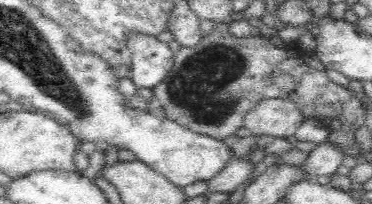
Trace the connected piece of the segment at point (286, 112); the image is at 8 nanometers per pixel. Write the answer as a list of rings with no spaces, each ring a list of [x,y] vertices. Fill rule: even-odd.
[[[267,98],[245,115],[245,126],[252,135],[271,135],[287,139],[295,135],[304,121],[299,107],[290,99]]]

